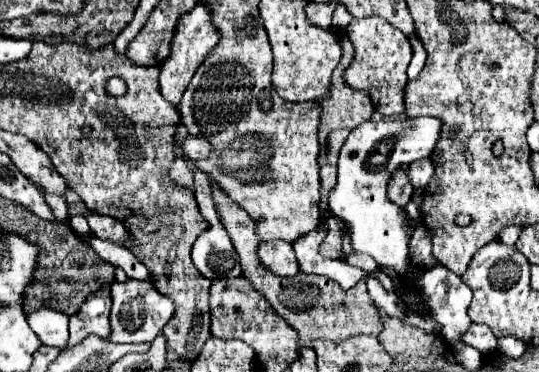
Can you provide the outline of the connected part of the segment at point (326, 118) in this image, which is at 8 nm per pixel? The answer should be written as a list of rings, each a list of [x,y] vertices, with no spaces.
[[[343,34],[343,40],[339,40],[339,44],[343,44],[343,56],[331,76],[331,96],[327,96],[327,100],[315,100],[321,108],[321,124],[319,124],[319,176],[321,176],[321,200],[319,200],[319,218],[321,224],[327,224],[327,220],[337,218],[329,208],[327,208],[327,196],[331,186],[335,186],[337,180],[337,156],[339,156],[339,148],[343,146],[343,140],[349,136],[349,132],[363,124],[365,120],[369,120],[373,116],[373,104],[369,100],[367,94],[363,92],[355,92],[351,90],[345,82],[343,82],[343,72],[345,68],[351,64],[353,60],[353,44],[351,40]]]

